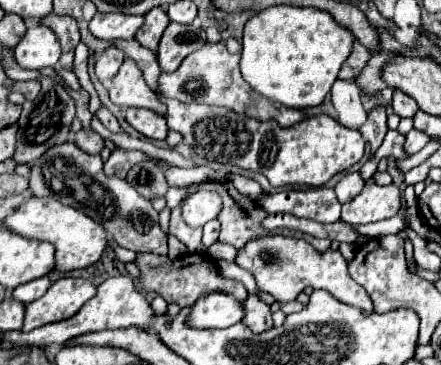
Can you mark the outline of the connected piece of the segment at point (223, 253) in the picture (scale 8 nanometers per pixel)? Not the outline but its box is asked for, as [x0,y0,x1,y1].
[206,241,236,261]

